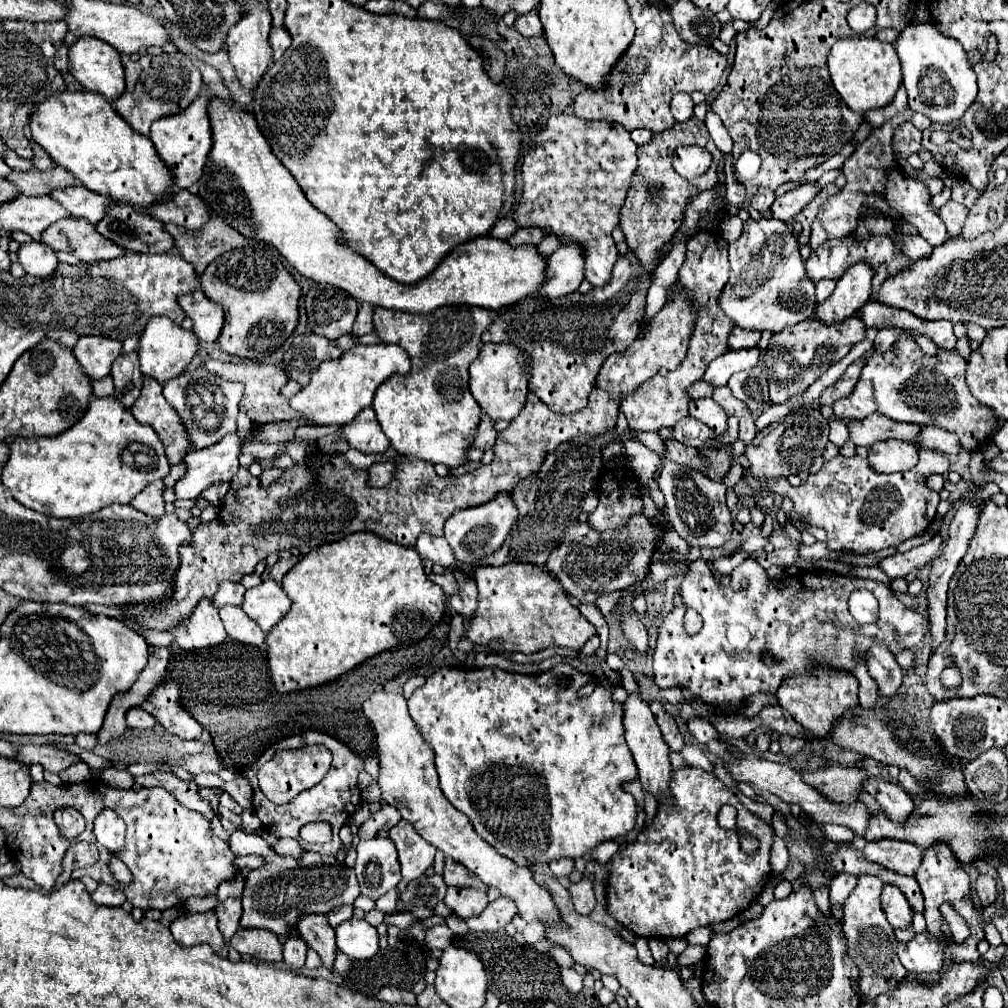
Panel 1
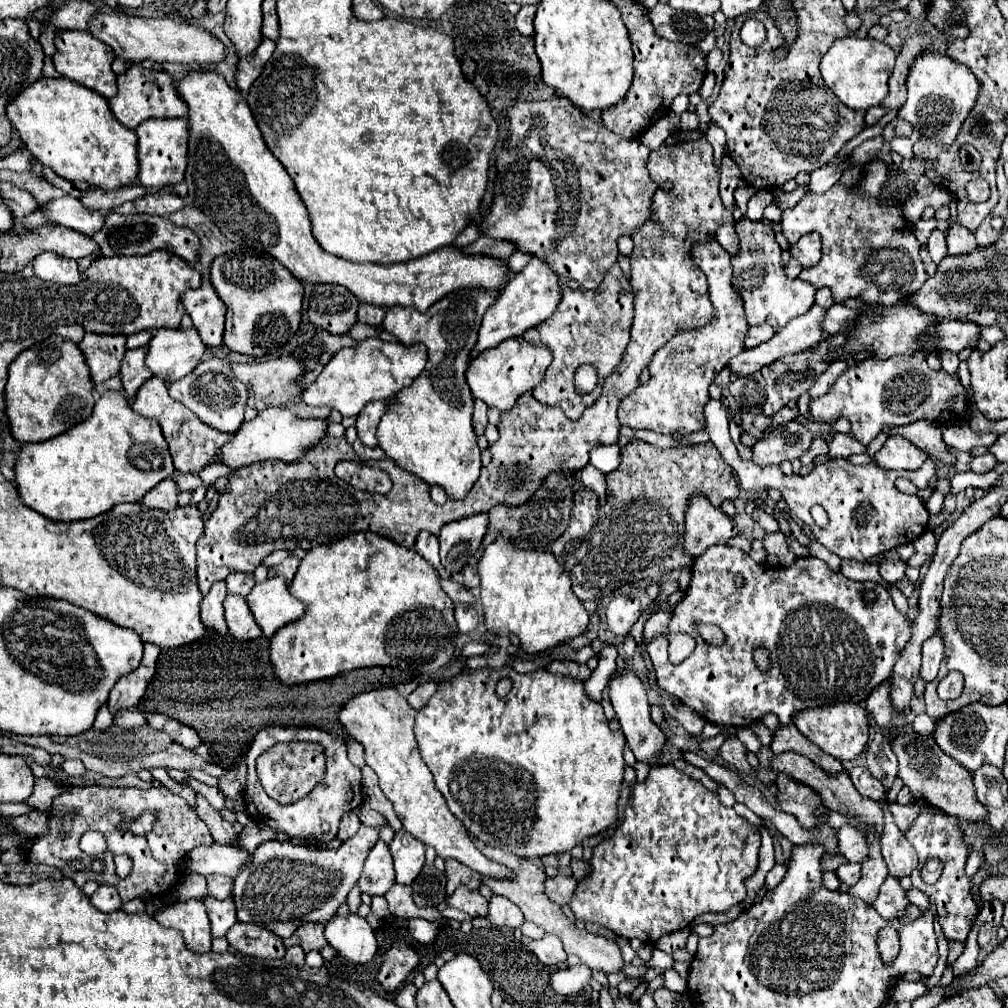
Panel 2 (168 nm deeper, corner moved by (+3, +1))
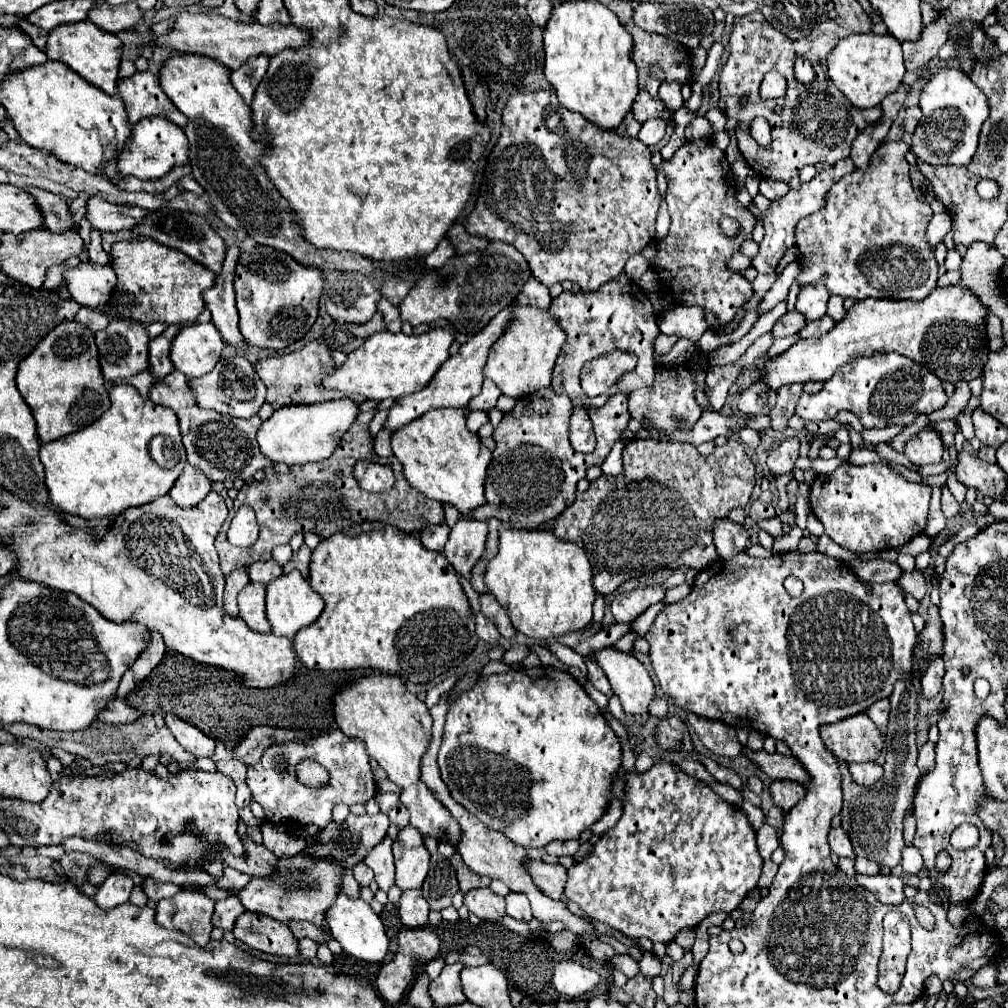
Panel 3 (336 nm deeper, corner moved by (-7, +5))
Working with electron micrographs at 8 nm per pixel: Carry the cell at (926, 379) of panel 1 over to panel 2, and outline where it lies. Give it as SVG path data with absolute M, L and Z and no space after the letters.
M915 352L913 356L893 356L889 360L877 360L877 358L865 358L859 364L851 364L837 380L835 384L827 390L827 394L813 398L809 402L809 412L815 420L829 422L833 418L845 416L851 422L851 430L855 438L861 444L869 444L885 426L905 426L915 420L933 420L933 422L943 422L943 420L963 420L963 412L967 408L967 392L963 384L955 378L949 376L945 370L935 372L927 366L923 352Z

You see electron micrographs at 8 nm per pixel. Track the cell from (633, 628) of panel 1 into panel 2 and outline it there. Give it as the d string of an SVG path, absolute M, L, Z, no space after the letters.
M619 596L609 602L605 616L607 616L609 630L617 636L625 636L641 616L641 604L637 598Z

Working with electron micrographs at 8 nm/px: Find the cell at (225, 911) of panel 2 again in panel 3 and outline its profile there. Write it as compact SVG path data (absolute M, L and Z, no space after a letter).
M229 896L223 900L217 900L215 904L215 914L213 914L213 926L223 928L223 930L233 930L235 920L245 912L243 904L239 898Z

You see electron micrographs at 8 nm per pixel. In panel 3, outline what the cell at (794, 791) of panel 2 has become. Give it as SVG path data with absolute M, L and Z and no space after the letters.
M775 780L771 782L771 796L775 806L781 810L791 810L799 800L803 800L807 788L803 784L795 784L791 780Z

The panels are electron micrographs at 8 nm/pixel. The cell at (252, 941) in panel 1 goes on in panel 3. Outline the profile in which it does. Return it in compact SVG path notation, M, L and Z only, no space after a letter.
M245 912L235 922L233 934L237 940L265 954L297 956L297 940L287 924L279 924L263 914Z

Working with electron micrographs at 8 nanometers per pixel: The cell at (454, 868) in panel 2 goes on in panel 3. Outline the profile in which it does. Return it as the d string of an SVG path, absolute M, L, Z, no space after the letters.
M455 852L453 856L451 856L451 864L453 864L453 868L455 868L455 872L457 872L457 880L459 880L459 890L465 894L467 890L471 890L471 888L477 888L477 886L487 886L489 884L489 880L487 878L479 878L471 868L467 868L465 864L463 864L463 860L461 860L461 856Z

